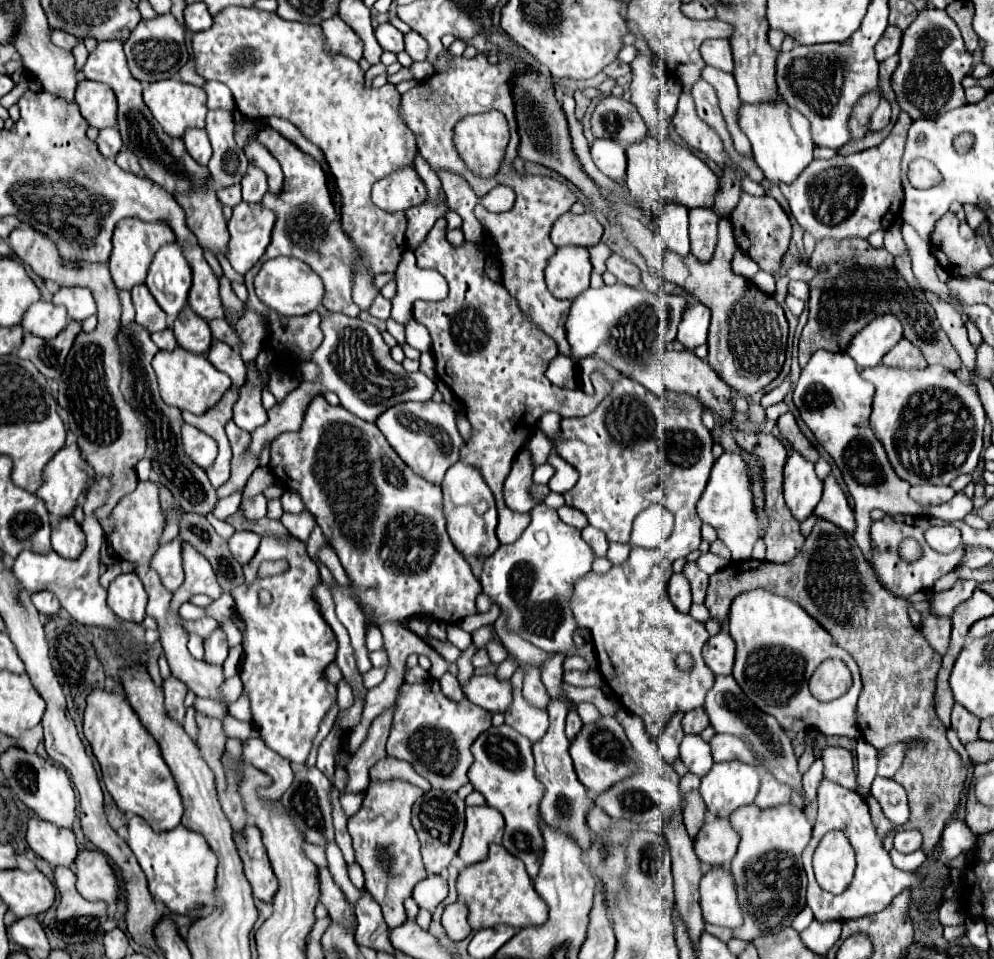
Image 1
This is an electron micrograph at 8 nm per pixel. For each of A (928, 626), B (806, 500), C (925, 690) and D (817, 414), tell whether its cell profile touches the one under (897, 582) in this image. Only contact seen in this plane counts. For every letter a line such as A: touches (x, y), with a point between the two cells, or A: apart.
A: apart
B: apart
C: touches (893, 593)
D: touches (916, 515)

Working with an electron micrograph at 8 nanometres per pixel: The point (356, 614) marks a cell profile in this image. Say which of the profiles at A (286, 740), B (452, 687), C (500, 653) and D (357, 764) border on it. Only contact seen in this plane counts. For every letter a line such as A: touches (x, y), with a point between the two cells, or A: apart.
A: touches (319, 571)
B: apart
C: apart
D: apart

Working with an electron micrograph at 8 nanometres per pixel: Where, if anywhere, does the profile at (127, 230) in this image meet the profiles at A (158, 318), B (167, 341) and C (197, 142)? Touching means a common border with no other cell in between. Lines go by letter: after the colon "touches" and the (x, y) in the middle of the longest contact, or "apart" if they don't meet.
A: touches (136, 285)
B: apart
C: apart

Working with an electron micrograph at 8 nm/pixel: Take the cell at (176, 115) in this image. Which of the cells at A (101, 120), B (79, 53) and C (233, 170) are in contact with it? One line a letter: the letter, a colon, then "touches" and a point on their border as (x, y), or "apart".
A: apart
B: apart
C: touches (205, 118)

